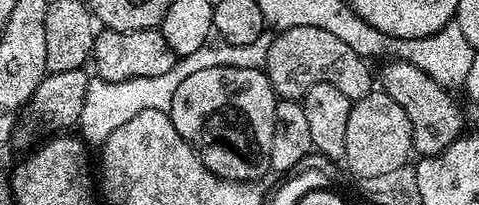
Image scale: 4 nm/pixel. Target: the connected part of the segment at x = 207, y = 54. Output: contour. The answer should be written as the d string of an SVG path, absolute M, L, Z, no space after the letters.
M267 30L259 34L255 42L247 42L247 46L235 46L223 39L218 39L216 42L199 46L195 54L180 57L170 72L155 74L155 78L131 78L123 82L107 82L100 78L90 79L87 96L83 98L83 112L79 114L79 122L76 125L81 139L86 145L100 146L112 132L119 130L119 126L123 126L125 122L131 122L135 114L143 110L166 111L171 106L171 98L175 98L175 90L179 90L183 78L191 78L191 74L199 70L211 70L211 66L235 66L243 70L264 69L267 62L267 50L271 50L273 38L274 33Z

